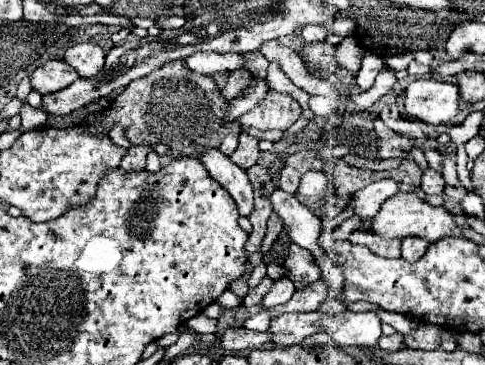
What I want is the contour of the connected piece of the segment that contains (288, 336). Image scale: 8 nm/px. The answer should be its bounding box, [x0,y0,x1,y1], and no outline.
[269,311,325,347]

